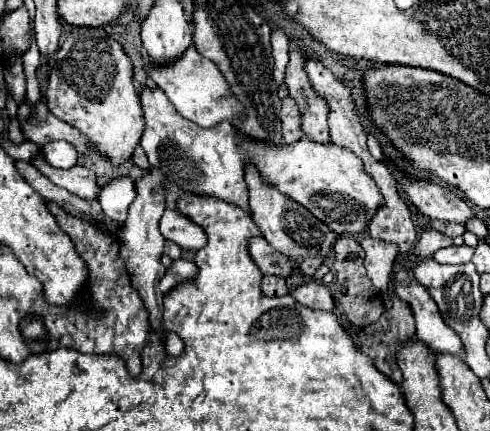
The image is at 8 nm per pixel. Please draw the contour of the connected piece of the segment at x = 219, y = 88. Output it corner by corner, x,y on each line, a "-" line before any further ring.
188,47
178,59
166,65
154,65
144,59
144,71
168,95
178,113
200,127
214,127
220,121
236,121
236,117
242,113
236,97
226,97
228,83
224,81
222,73
216,69
216,65
212,65
212,61
200,57
194,47

